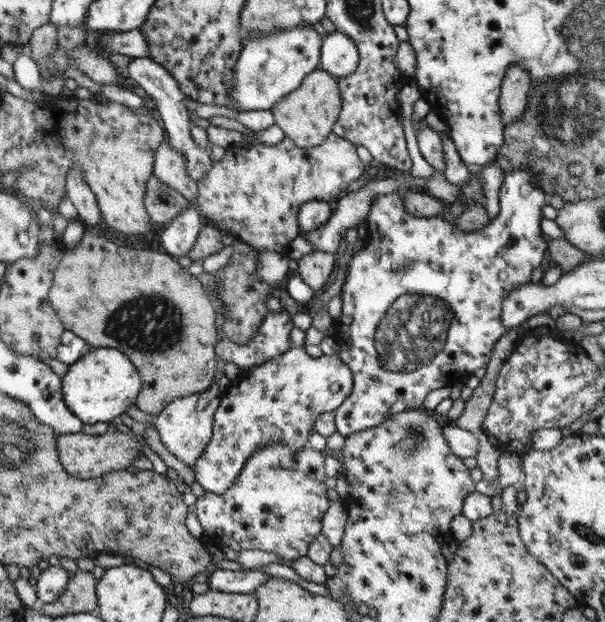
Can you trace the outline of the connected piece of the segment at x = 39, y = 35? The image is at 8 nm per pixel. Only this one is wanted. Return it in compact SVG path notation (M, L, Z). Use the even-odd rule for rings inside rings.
M48 22L40 25L30 34L30 40L25 49L32 60L38 65L39 76L43 80L50 78L49 73L45 70L45 62L48 61L48 55L56 47L56 26Z

